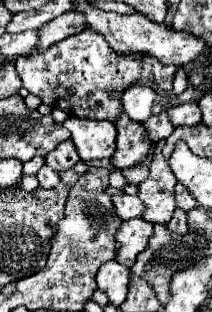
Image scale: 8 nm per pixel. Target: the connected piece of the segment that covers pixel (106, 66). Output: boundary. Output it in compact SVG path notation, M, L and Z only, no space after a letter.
M84 30L76 36L60 40L50 46L46 52L34 54L30 58L16 60L16 72L22 80L22 86L42 98L44 104L52 108L60 108L78 118L94 118L94 120L110 120L122 112L120 96L128 90L136 80L146 78L156 82L162 90L172 92L172 78L178 66L166 66L160 60L148 54L116 54L102 34L92 30Z

